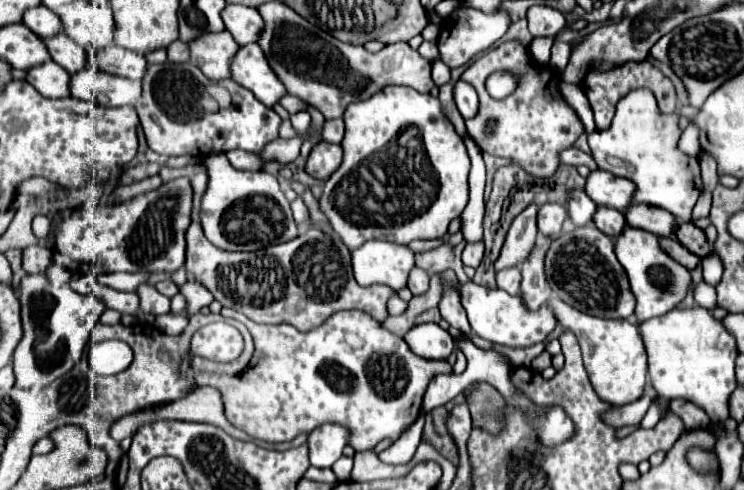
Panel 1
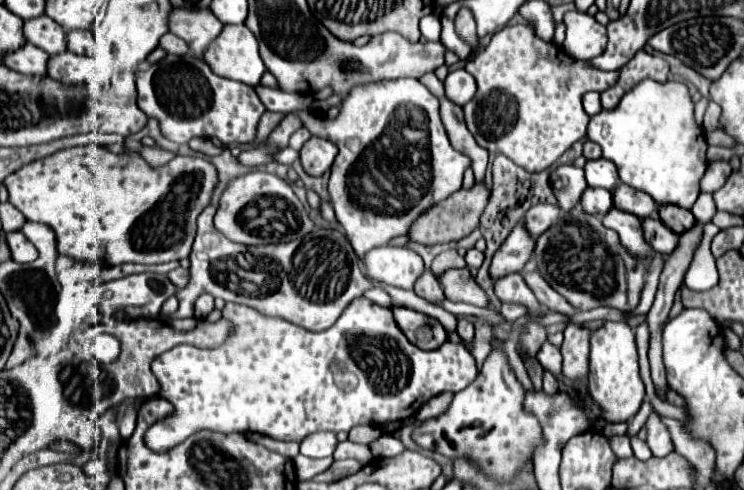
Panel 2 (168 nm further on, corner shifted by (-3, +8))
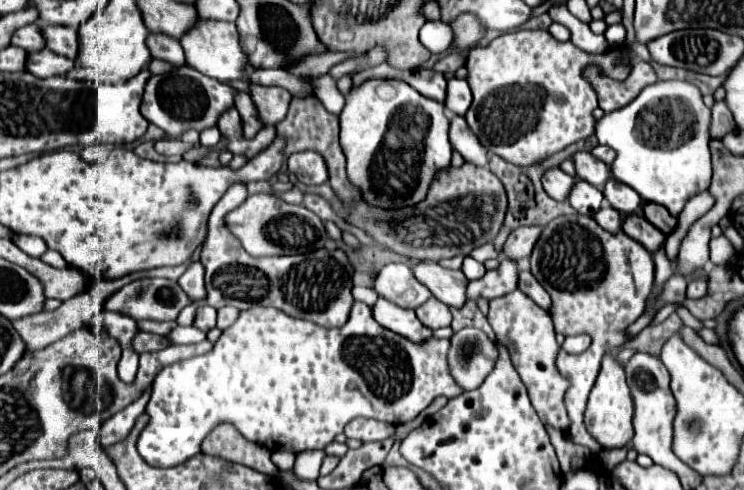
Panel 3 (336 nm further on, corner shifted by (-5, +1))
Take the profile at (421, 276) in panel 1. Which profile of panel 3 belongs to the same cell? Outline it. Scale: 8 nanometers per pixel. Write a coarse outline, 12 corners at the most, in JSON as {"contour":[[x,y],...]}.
{"contour":[[429,297],[415,309],[419,321],[431,329],[451,325],[451,311]]}

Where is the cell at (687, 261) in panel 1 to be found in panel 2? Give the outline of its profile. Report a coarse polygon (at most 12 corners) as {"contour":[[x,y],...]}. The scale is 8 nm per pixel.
{"contour":[[657,216],[643,218],[645,242],[667,256],[677,234]]}

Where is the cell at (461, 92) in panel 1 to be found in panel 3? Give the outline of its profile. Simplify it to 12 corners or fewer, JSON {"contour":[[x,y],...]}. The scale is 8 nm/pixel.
{"contour":[[465,79],[447,81],[445,107],[465,115],[471,89]]}

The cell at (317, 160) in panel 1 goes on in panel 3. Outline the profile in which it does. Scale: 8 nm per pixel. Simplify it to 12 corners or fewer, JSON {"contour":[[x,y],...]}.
{"contour":[[317,151],[289,157],[289,171],[305,185],[327,183]]}

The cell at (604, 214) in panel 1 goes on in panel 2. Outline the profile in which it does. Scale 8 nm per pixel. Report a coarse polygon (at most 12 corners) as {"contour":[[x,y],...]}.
{"contour":[[585,188],[581,206],[593,216],[603,216],[613,206],[609,190]]}

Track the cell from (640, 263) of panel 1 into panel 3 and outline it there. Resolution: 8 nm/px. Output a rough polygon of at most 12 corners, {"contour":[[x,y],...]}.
{"contour":[[609,203],[595,221],[609,233],[623,231],[623,215]]}

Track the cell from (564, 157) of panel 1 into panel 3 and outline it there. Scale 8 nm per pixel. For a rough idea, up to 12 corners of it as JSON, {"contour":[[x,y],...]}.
{"contour":[[597,145],[591,155],[611,165],[615,151],[605,145]]}

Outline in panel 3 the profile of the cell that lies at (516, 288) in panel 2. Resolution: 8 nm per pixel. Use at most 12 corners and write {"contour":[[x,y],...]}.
{"contour":[[521,289],[489,323],[543,423],[569,429],[553,319]]}

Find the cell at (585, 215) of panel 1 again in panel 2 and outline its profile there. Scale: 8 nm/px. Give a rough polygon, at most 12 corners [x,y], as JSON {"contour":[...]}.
{"contour":[[555,168],[549,176],[563,210],[571,210],[587,188],[583,170]]}

